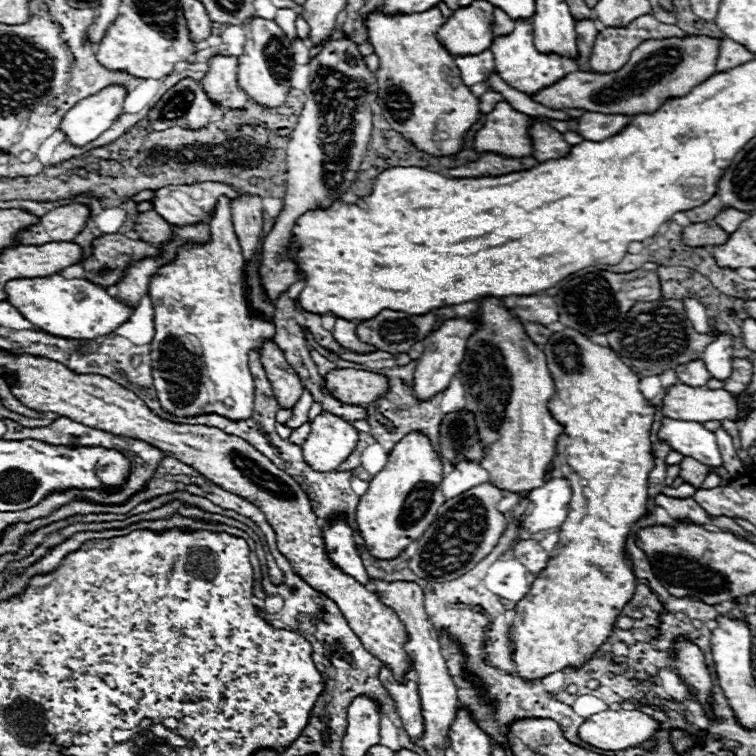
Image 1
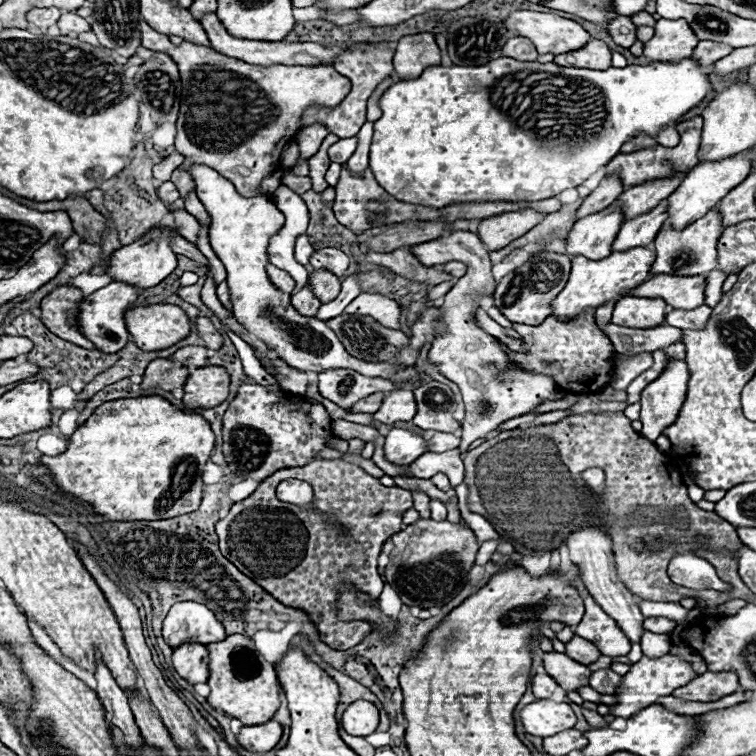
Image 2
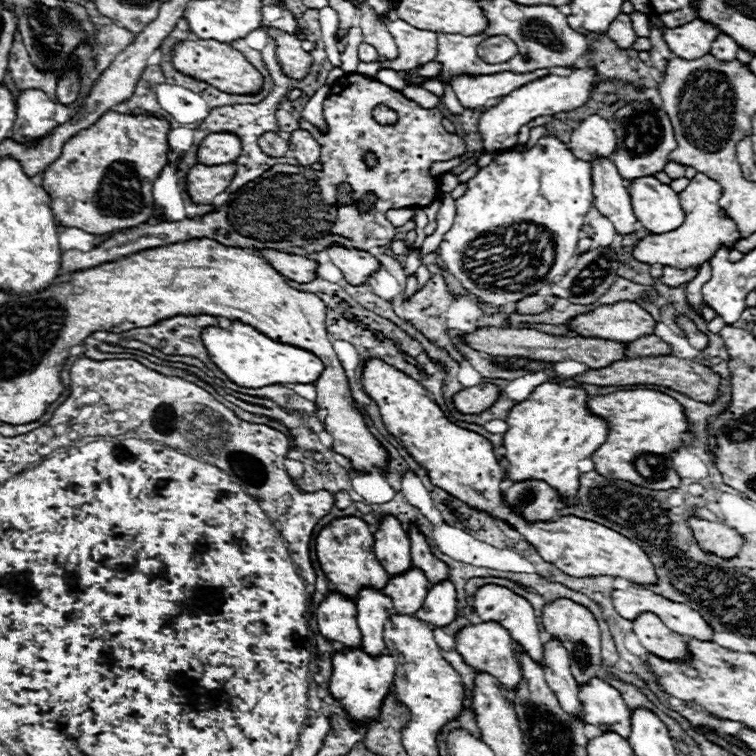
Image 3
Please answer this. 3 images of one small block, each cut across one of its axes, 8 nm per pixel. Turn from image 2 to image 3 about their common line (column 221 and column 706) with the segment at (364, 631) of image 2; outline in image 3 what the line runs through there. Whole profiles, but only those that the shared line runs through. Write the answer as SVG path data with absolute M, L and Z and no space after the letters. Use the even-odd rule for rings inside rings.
M692 518L690 526L694 528L694 536L702 544L702 548L708 552L714 552L718 556L730 558L742 546L742 538L732 528L728 528L720 522L708 522L708 520Z

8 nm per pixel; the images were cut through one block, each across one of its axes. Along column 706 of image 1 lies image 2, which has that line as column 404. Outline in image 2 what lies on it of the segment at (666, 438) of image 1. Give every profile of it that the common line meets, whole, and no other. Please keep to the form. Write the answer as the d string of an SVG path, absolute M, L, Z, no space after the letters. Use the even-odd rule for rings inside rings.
M392 428L386 436L384 454L386 460L396 466L408 466L412 464L420 454L424 454L426 440L420 438L414 432L408 432L404 428Z

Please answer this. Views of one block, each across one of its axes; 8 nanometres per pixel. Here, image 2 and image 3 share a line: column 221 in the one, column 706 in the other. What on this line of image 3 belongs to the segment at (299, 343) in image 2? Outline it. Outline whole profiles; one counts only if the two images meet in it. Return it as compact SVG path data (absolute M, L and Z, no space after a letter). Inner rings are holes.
M696 174L690 180L690 186L680 192L680 202L686 214L686 222L682 228L670 232L670 234L650 234L646 236L636 248L634 256L640 258L640 262L646 264L664 264L664 266L678 266L678 268L700 268L702 262L710 260L720 244L732 246L740 236L730 218L722 218L720 212L720 184L706 174Z

